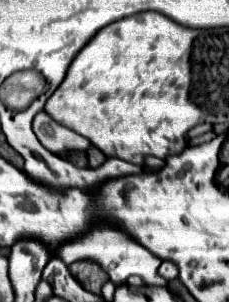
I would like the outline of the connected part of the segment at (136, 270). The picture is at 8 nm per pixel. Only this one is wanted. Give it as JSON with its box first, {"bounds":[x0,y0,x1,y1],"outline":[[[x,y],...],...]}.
{"bounds":[57,223,167,285],"outline":[[[99,223],[87,235],[65,243],[57,255],[67,265],[71,265],[75,261],[93,261],[93,263],[101,265],[101,269],[109,275],[109,279],[115,285],[125,283],[131,275],[139,275],[141,279],[145,279],[147,285],[167,285],[167,281],[157,275],[161,259],[155,257],[153,253],[149,253],[145,247],[141,247],[137,241],[133,241],[129,235],[125,235],[121,229],[113,229],[107,223]]]}

